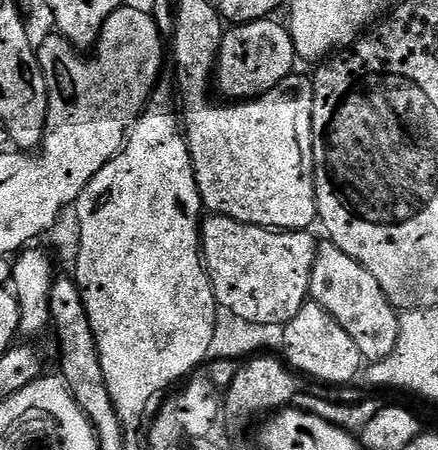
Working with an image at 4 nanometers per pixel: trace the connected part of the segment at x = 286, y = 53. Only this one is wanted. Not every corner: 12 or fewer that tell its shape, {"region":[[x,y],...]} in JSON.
{"region":[[278,19],[222,34],[216,89],[231,102],[263,97],[295,72]]}

